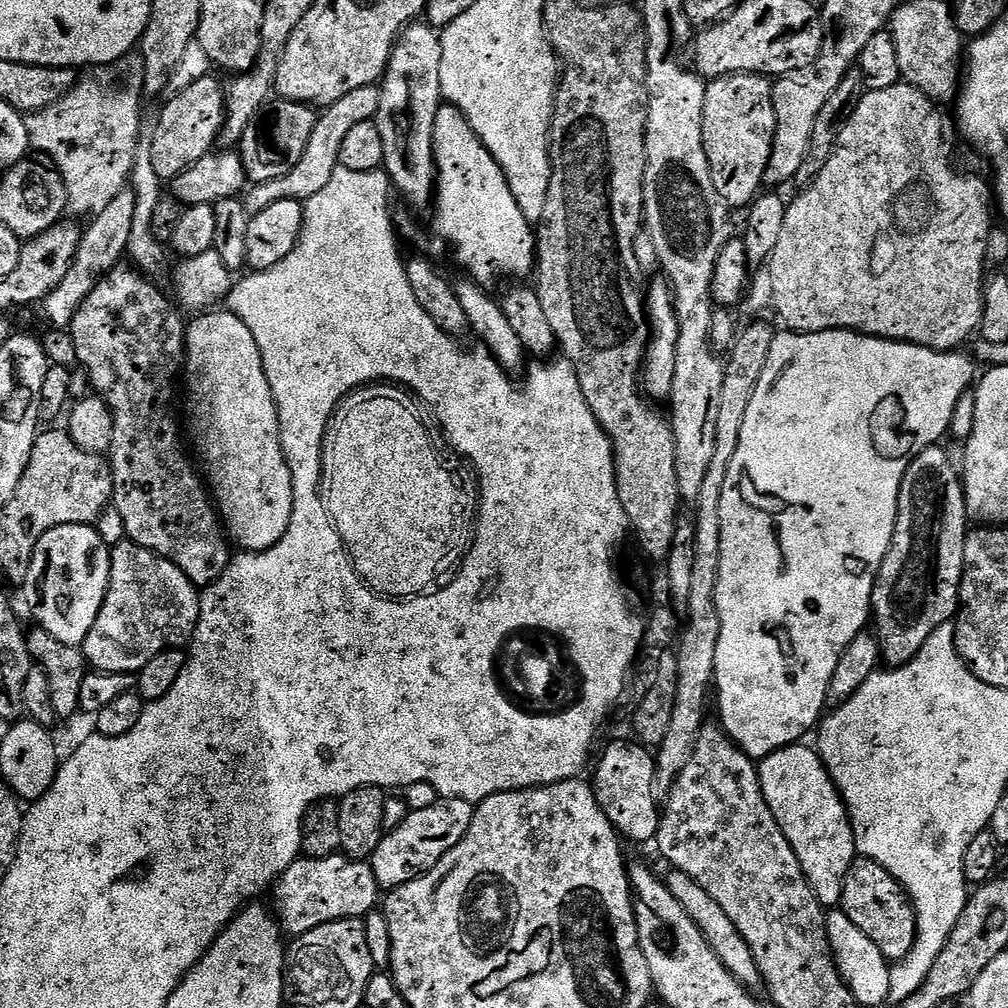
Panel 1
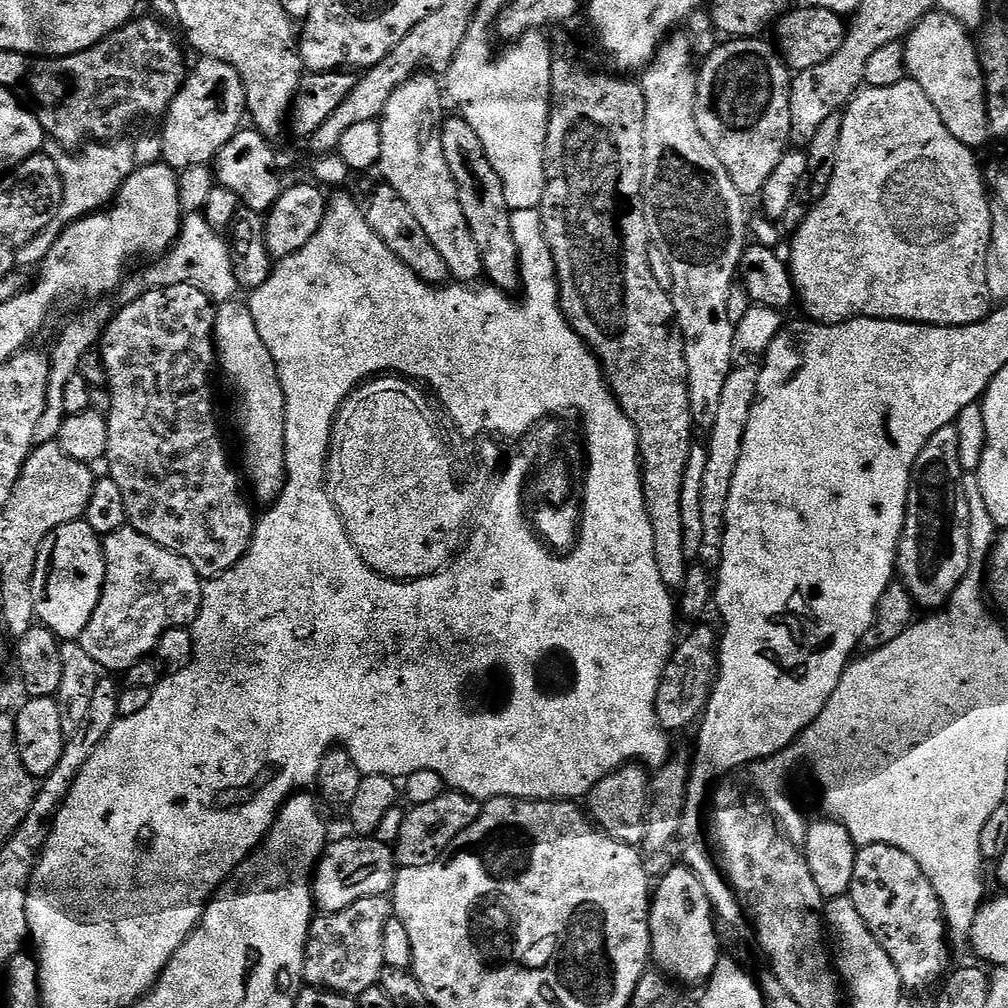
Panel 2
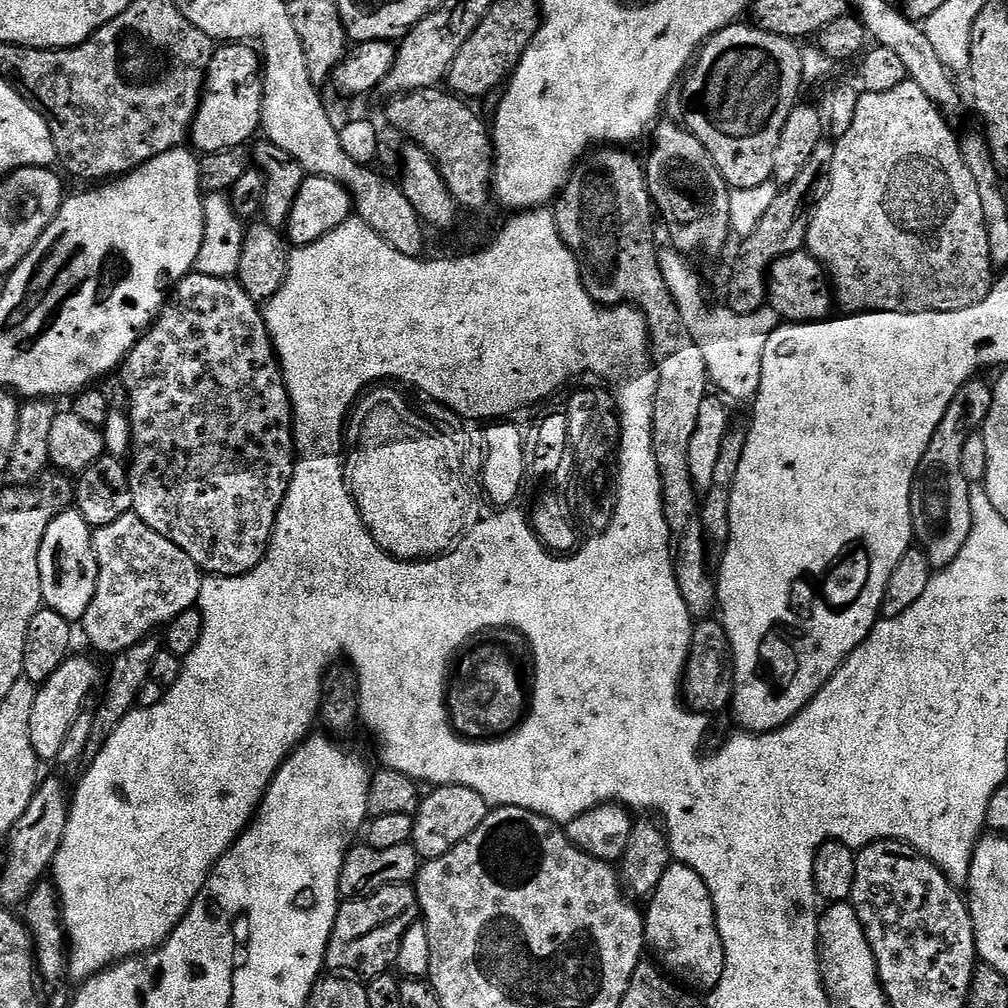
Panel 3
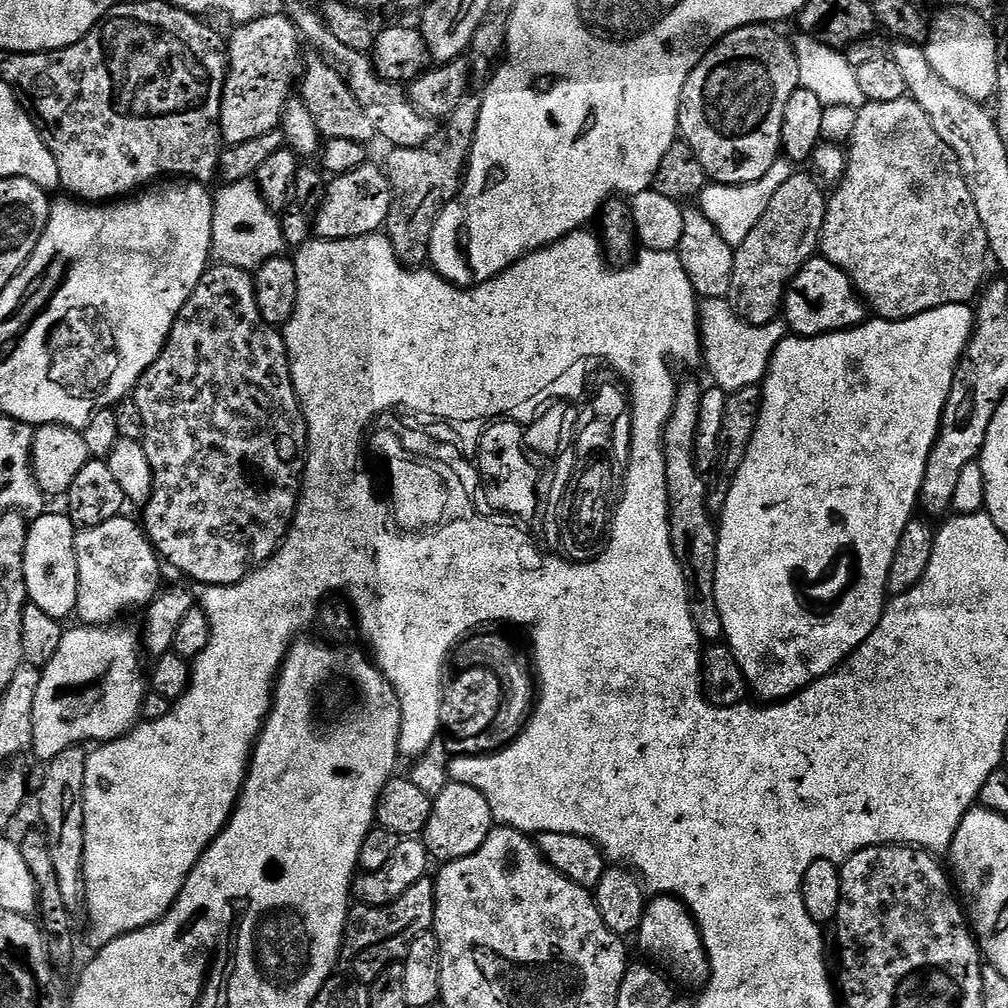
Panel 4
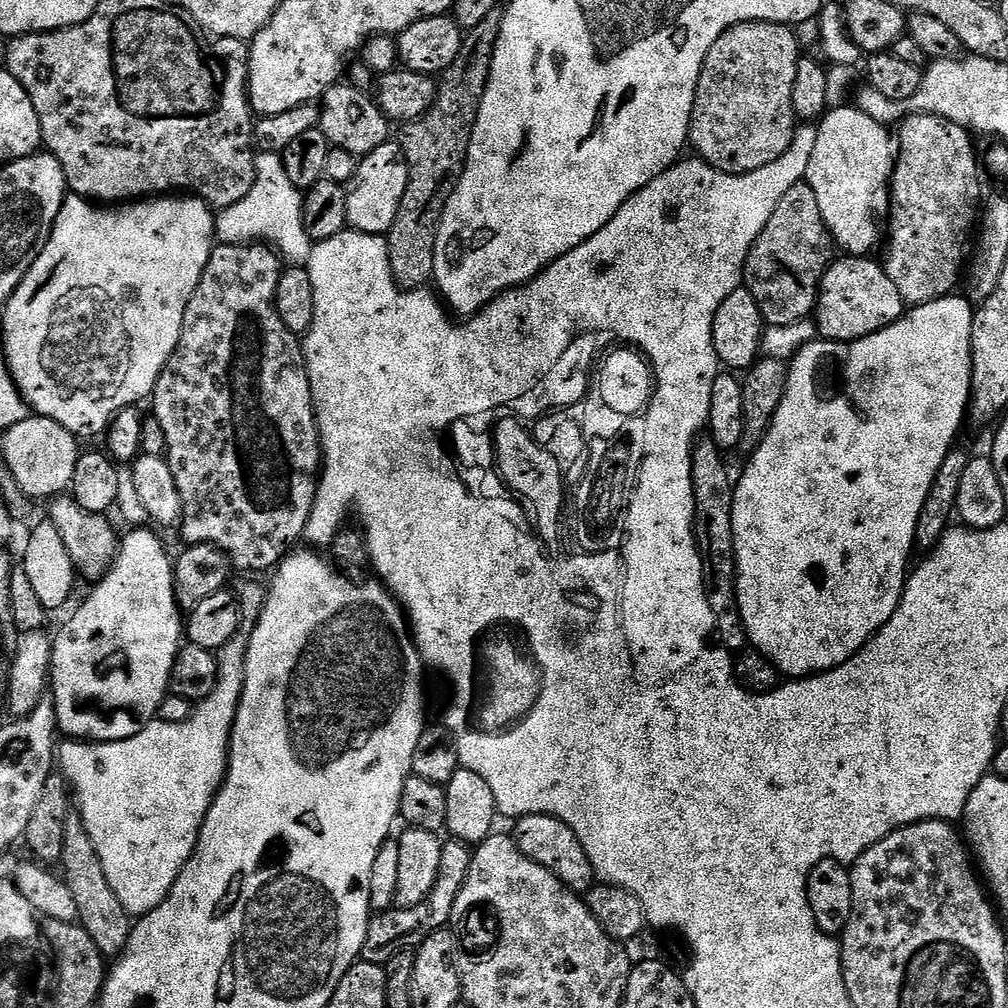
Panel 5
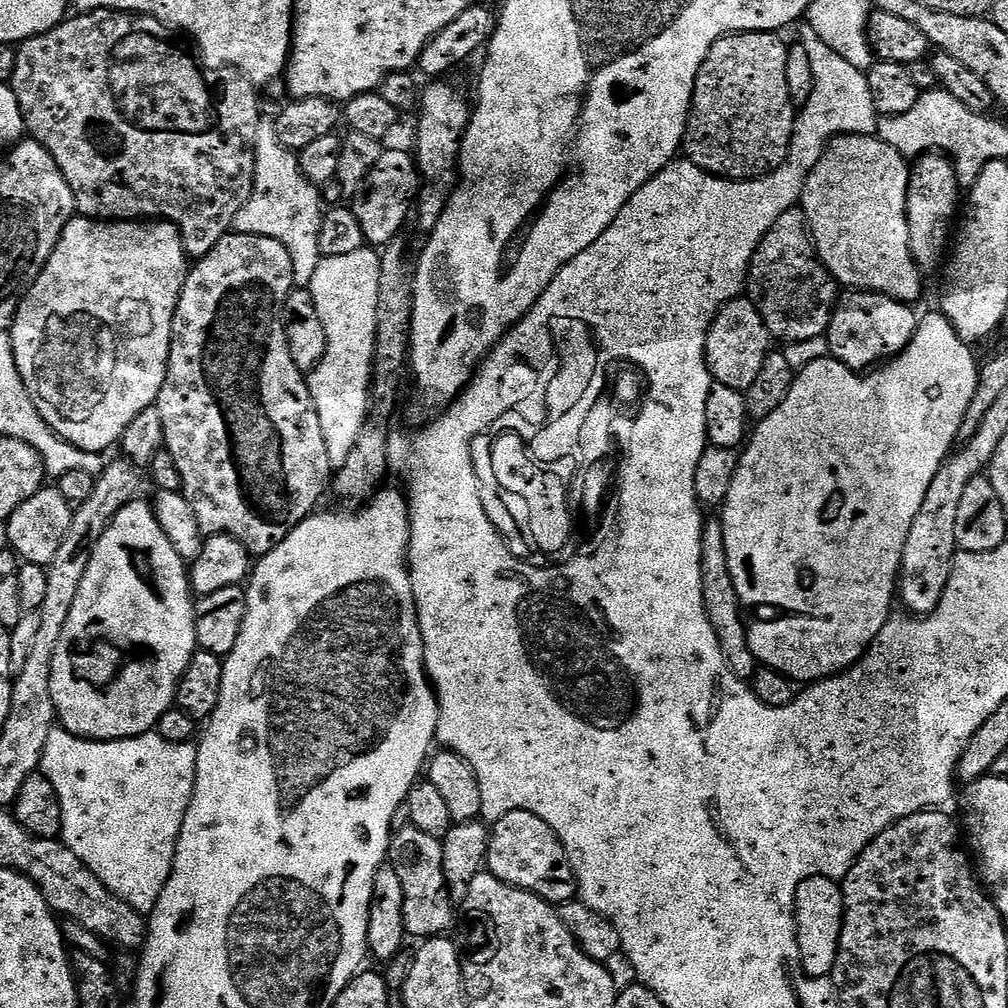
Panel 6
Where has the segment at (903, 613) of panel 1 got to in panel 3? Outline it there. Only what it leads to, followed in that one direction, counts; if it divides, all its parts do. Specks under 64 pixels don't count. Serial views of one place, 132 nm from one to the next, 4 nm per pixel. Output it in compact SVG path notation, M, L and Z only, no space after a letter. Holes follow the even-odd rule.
M977 378L958 392L954 402L950 402L942 422L938 422L938 430L934 430L934 438L930 438L926 454L922 454L922 462L912 483L912 535L919 551L936 570L946 567L958 556L968 536L968 529L972 527L968 497L970 485L962 475L962 449L972 436L983 429L984 419L992 405L992 390L993 385L989 381L987 384L984 378Z

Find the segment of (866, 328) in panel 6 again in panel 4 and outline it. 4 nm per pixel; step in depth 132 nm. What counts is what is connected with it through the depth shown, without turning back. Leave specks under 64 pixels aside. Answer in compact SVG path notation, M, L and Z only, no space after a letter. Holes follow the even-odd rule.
M823 258L808 260L784 292L782 316L797 336L824 336L827 332L844 332L865 323L866 305L860 293L838 266Z

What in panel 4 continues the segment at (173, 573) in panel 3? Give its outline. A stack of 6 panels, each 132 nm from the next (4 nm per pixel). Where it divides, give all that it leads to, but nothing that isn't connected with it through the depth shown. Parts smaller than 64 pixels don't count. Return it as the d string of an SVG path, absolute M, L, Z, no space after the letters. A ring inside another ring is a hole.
M121 514L101 525L81 527L76 533L78 594L75 615L84 626L104 626L127 608L144 610L161 591L160 564L148 533Z

